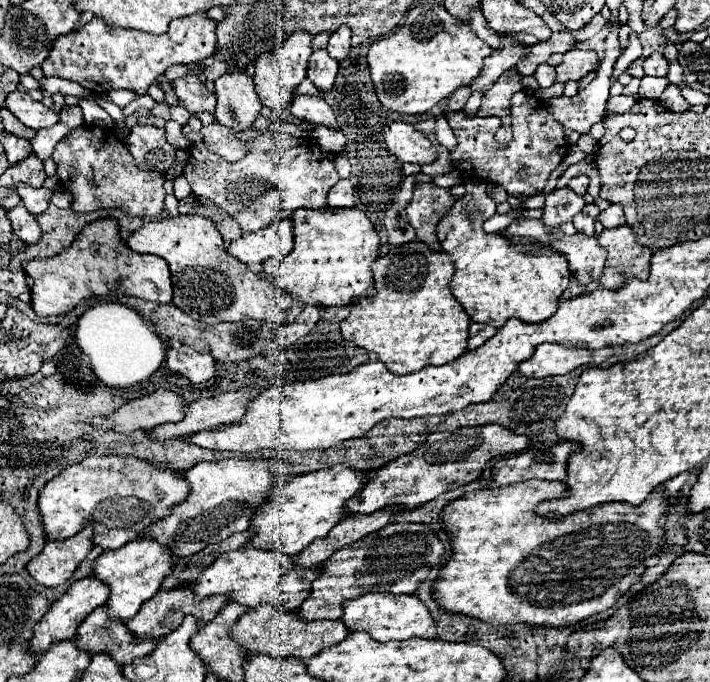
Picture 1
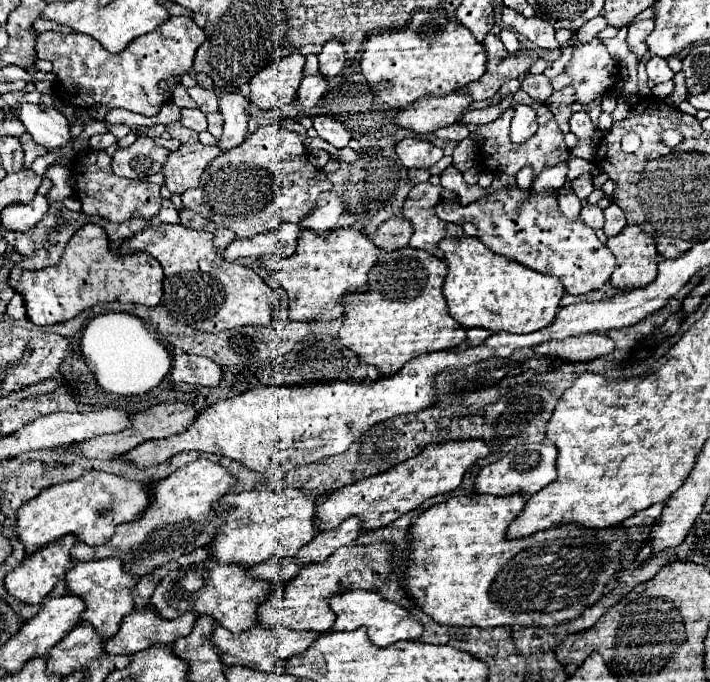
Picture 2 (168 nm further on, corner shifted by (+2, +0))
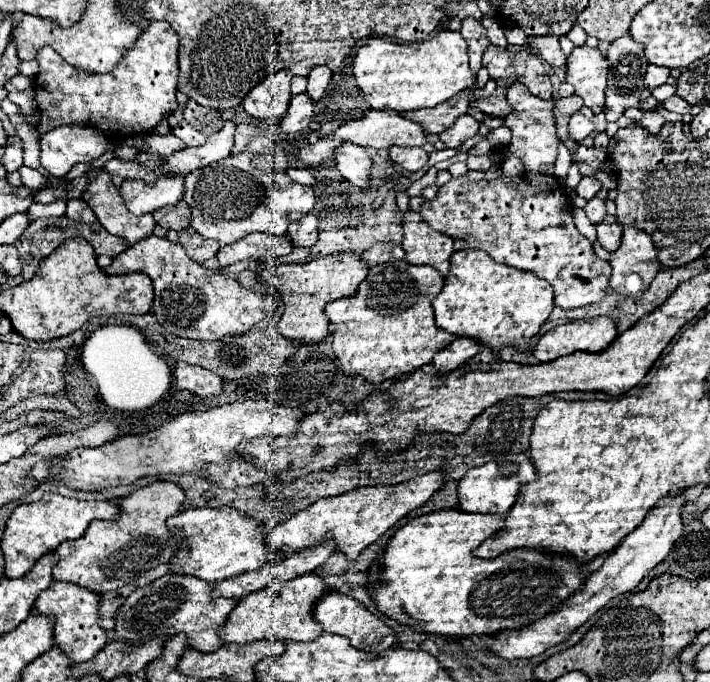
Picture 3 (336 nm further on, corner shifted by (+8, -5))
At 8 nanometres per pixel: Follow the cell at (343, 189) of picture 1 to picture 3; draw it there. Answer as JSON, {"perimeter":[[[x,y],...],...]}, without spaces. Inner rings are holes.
{"perimeter":[[[308,214],[306,218],[300,218],[298,222],[288,226],[288,238],[292,246],[296,248],[310,248],[318,240],[318,218],[314,214]]]}

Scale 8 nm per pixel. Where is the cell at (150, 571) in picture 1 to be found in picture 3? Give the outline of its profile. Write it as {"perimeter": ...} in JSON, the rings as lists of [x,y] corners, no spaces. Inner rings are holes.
{"perimeter":[[[54,580],[48,590],[36,598],[32,612],[40,616],[54,616],[54,646],[68,656],[70,664],[94,658],[94,654],[102,650],[106,642],[106,632],[98,626],[98,596],[90,590],[82,590],[70,582]]]}

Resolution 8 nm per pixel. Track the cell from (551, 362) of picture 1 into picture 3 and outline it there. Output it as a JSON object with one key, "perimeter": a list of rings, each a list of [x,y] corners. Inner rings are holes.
{"perimeter":[[[610,316],[572,320],[546,332],[536,346],[534,356],[540,362],[552,362],[574,352],[602,352],[616,336],[616,322]]]}

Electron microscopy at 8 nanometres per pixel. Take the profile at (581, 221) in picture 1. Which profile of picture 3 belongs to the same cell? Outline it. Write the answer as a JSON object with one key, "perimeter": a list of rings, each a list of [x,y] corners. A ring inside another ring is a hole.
{"perimeter":[[[596,196],[596,198],[588,200],[588,204],[584,206],[584,212],[594,224],[600,224],[604,220],[604,216],[606,216],[606,202]]]}

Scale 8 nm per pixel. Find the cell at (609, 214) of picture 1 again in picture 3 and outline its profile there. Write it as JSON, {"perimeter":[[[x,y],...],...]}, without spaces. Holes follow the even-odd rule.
{"perimeter":[[[606,216],[600,224],[596,224],[596,230],[598,230],[598,242],[602,248],[606,248],[608,252],[618,250],[620,238],[622,238],[622,226],[616,222],[614,216]]]}

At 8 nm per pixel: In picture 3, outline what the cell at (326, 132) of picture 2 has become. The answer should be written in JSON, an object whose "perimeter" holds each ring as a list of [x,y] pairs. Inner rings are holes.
{"perimeter":[[[342,146],[342,150],[338,150],[338,158],[334,160],[336,168],[342,172],[342,176],[352,182],[354,186],[368,190],[370,188],[370,180],[372,180],[372,156],[360,148],[360,146]]]}

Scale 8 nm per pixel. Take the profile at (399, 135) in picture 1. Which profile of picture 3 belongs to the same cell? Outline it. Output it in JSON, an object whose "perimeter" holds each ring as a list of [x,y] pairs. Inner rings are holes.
{"perimeter":[[[392,146],[390,158],[408,172],[416,172],[428,162],[428,154],[424,152],[424,148],[398,148],[398,146]]]}

